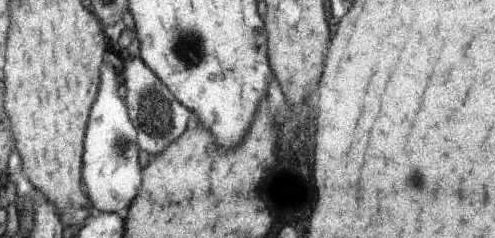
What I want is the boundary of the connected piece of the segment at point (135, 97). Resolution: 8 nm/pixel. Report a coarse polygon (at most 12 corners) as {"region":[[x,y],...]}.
{"region":[[128,55],[122,76],[138,144],[150,156],[186,132],[192,114]]}

